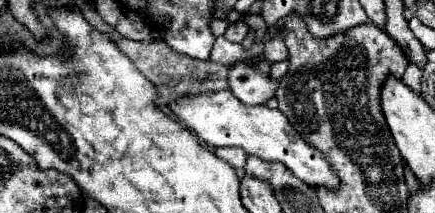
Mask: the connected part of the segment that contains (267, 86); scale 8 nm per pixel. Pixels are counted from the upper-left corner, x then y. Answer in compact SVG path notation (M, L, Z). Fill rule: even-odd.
M235 63L229 67L229 89L245 105L261 105L275 97L279 81L267 77L269 63L259 63L257 69L245 63Z

